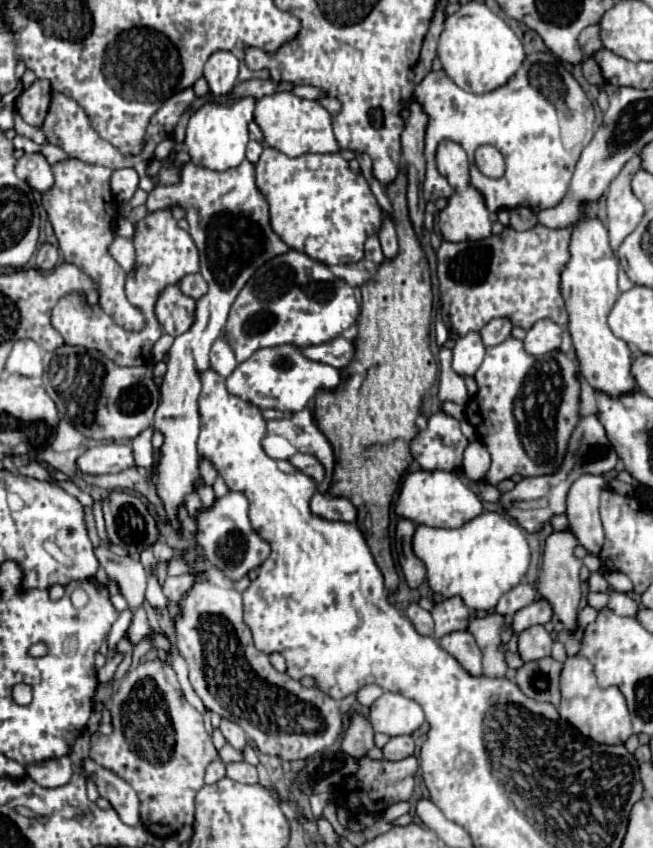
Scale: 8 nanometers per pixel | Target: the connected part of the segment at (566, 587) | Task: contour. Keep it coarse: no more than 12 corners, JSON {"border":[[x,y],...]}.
{"border":[[571,530],[545,540],[539,592],[565,630],[575,630],[581,560]]}

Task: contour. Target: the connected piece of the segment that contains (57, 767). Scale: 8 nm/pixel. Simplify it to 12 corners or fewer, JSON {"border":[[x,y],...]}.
{"border":[[69,756],[27,766],[43,788],[59,788],[71,780]]}

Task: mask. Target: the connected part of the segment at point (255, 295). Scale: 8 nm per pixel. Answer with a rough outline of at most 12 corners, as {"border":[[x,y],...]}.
{"border":[[289,250],[239,292],[225,340],[329,342],[359,318],[355,290]]}

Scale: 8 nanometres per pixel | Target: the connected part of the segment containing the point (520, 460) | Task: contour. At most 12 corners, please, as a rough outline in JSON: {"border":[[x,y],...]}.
{"border":[[487,348],[467,422],[485,482],[551,474],[581,414],[577,364]]}

